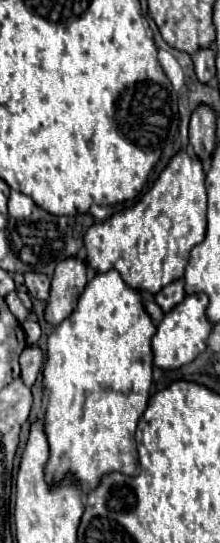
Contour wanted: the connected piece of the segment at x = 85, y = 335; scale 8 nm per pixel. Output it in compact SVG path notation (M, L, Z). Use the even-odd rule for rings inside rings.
M115 269L97 273L85 285L75 311L49 335L47 361L43 369L43 387L49 391L45 409L45 433L51 449L51 457L45 467L49 483L57 483L67 473L73 473L85 489L93 489L99 485L101 477L111 471L121 471L131 477L141 473L135 429L151 393L153 335L155 325L145 311L141 291L129 287Z

